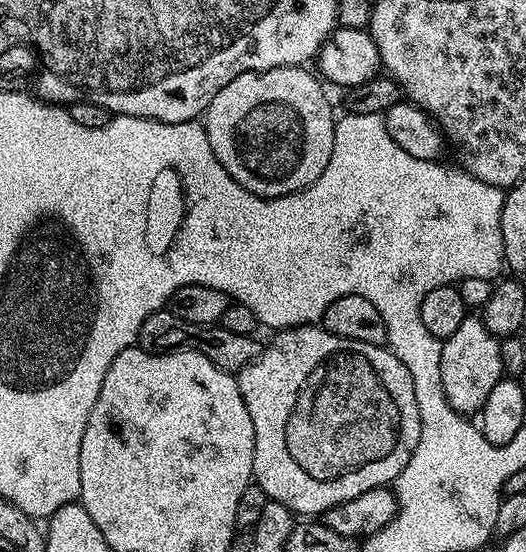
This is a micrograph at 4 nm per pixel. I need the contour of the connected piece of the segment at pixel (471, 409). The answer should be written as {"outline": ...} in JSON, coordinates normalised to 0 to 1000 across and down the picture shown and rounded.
{"outline":[[[911,572],[876,580],[876,594],[869,594],[861,609],[840,614],[838,699],[846,703],[846,725],[854,725],[869,748],[882,754],[909,752],[922,725],[930,725],[930,710],[937,710],[937,696],[958,683],[949,621],[951,614],[933,605],[930,594],[922,594],[916,574]]]}

